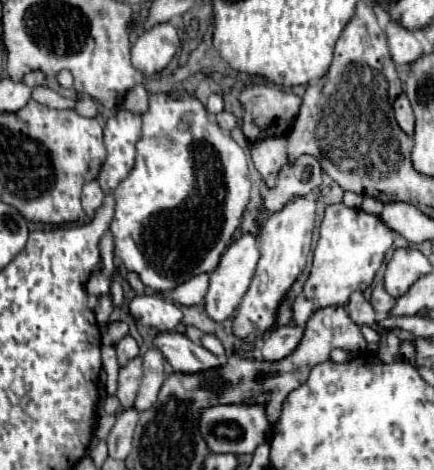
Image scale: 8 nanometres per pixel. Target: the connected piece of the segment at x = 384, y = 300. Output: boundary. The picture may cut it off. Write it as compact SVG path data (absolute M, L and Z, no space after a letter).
M375 287L373 295L371 295L371 305L373 305L375 313L377 313L377 319L381 321L381 319L387 317L387 313L391 311L391 307L395 305L395 299L383 287Z

